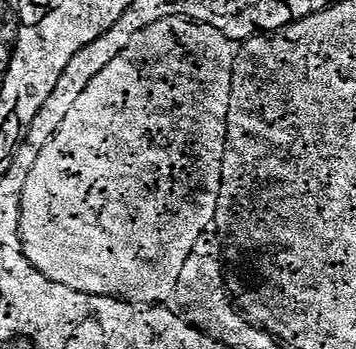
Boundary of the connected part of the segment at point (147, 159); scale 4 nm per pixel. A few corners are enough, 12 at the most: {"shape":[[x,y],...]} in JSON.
{"shape":[[143,28],[31,169],[47,280],[164,303],[213,242],[233,59]]}

